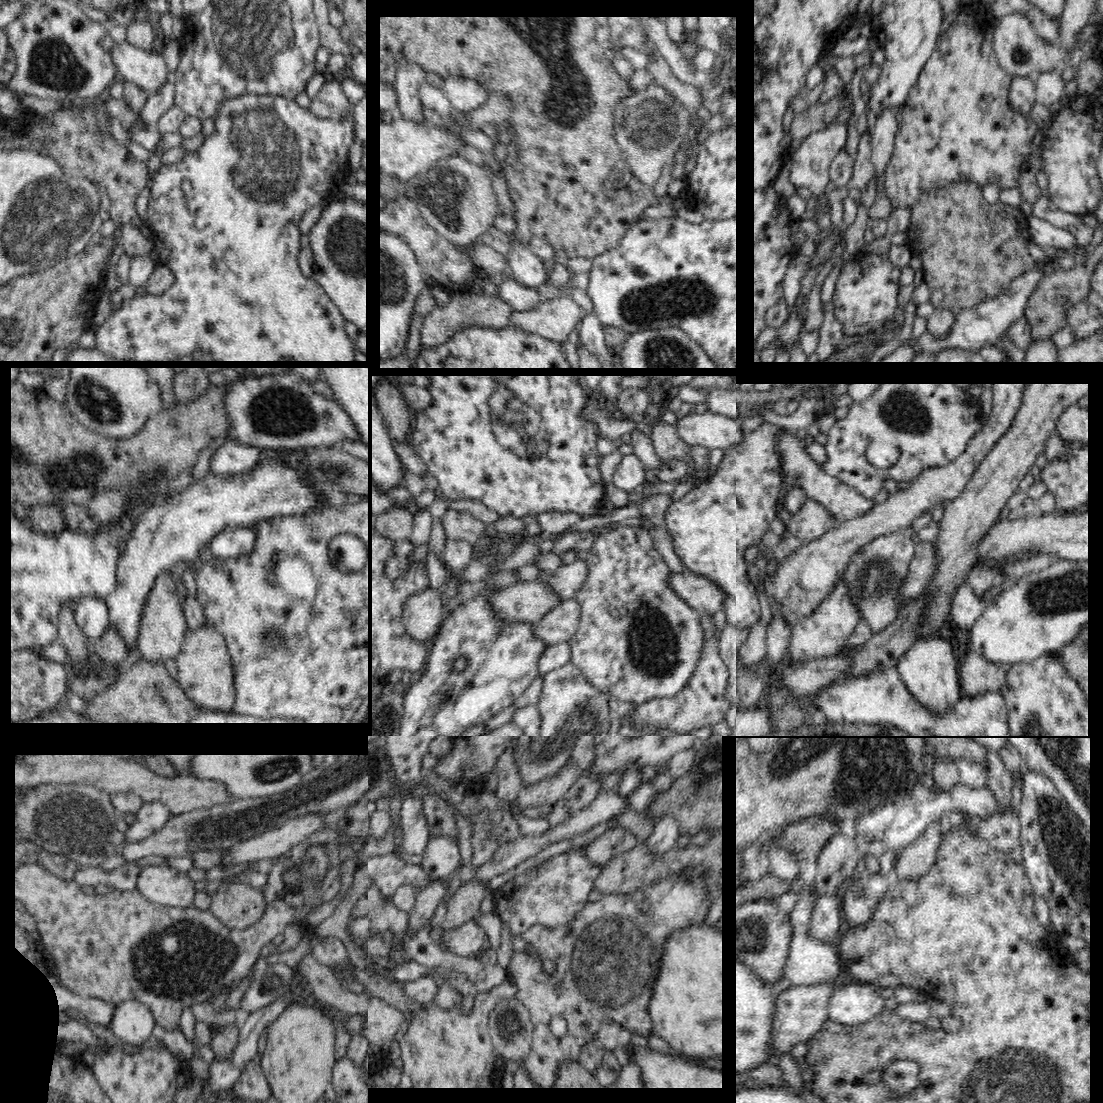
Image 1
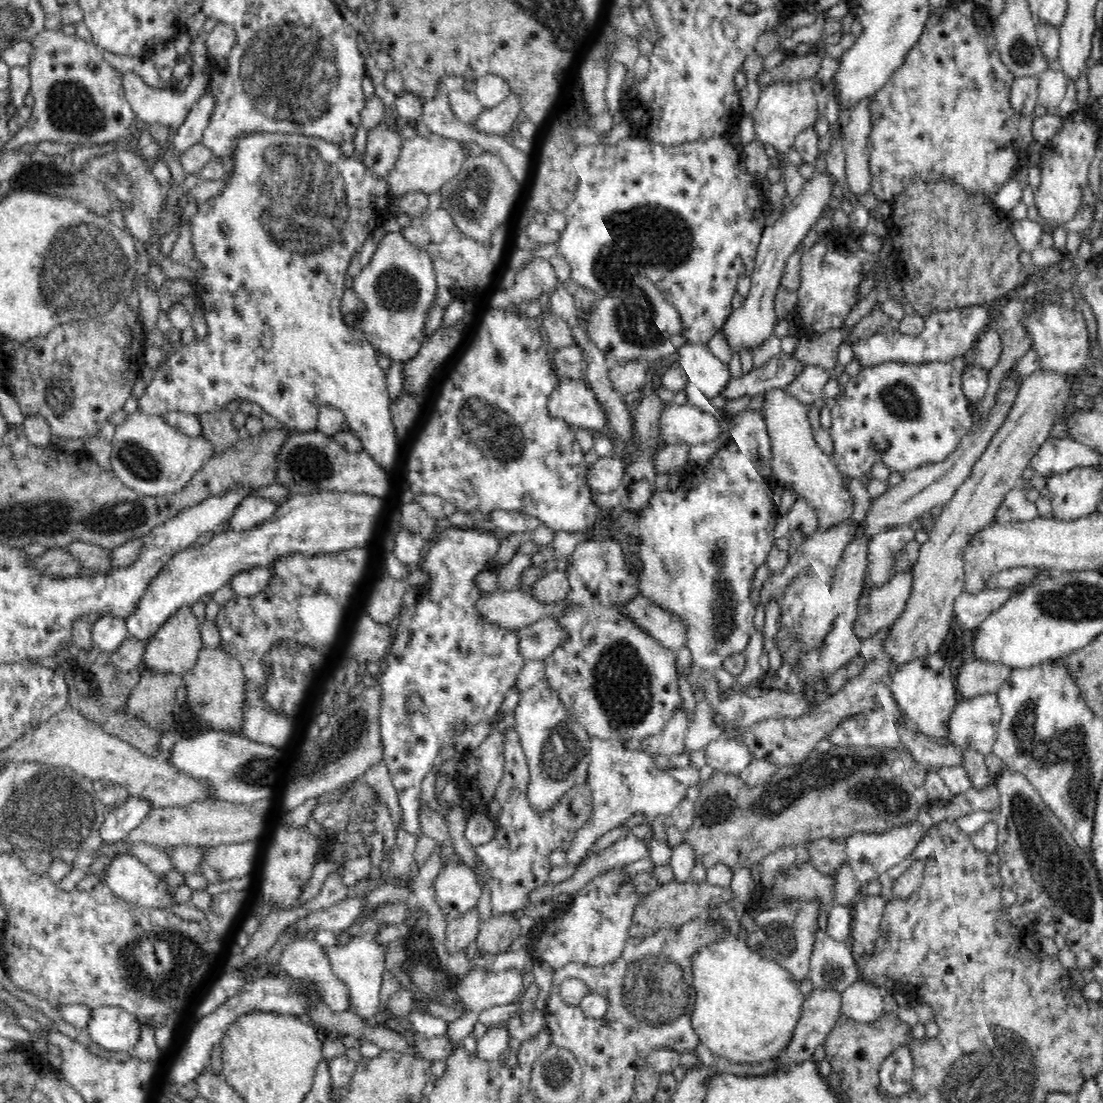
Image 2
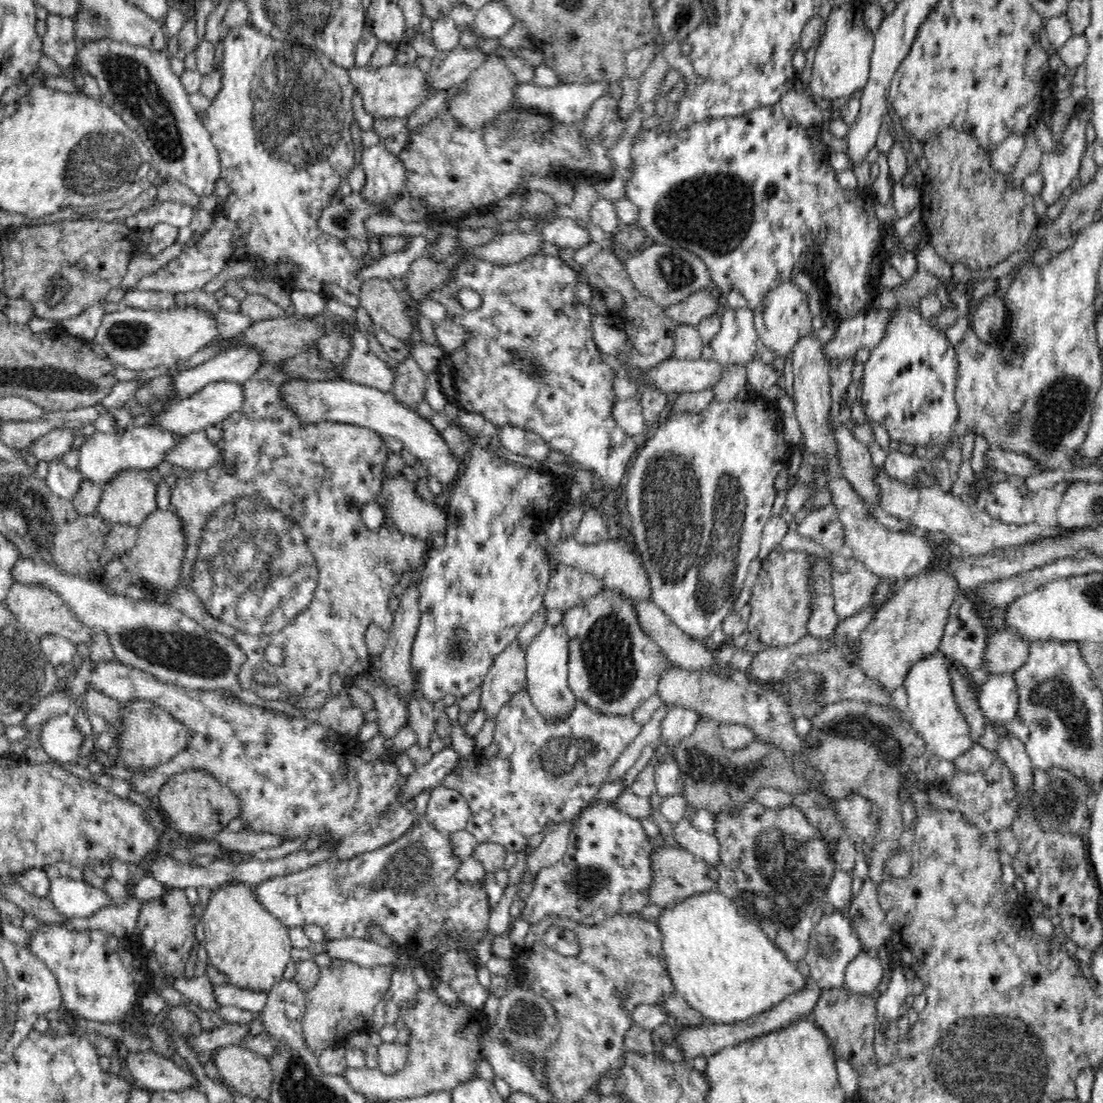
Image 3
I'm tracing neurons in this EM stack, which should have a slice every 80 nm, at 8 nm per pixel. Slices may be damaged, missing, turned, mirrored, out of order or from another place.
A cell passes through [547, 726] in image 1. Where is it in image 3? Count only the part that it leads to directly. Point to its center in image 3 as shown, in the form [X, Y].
[547, 661]

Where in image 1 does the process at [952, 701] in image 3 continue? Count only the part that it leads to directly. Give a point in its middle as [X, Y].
[930, 672]

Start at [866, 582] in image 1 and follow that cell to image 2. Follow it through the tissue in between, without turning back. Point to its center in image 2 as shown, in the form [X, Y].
[881, 550]

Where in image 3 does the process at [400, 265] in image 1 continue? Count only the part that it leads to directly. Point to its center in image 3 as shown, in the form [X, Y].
[383, 170]

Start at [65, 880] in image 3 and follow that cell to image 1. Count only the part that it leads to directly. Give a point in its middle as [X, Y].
[133, 1022]

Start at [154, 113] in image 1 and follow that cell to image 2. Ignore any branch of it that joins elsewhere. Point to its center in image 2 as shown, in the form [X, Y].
[191, 133]

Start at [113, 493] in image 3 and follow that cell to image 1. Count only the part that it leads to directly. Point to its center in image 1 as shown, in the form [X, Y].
[164, 626]

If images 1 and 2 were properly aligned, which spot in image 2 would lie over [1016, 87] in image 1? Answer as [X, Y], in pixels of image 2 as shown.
[1017, 88]

